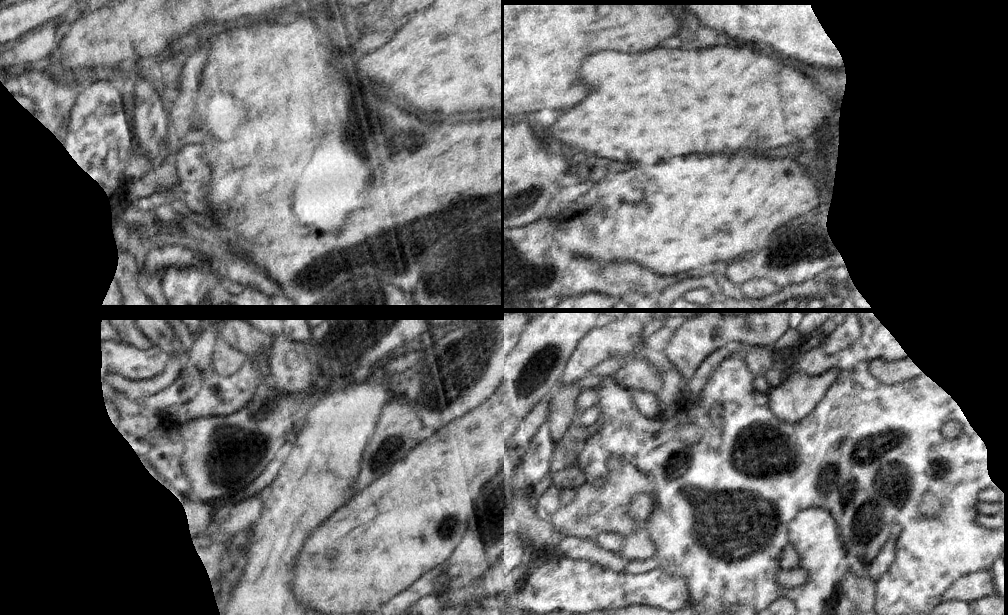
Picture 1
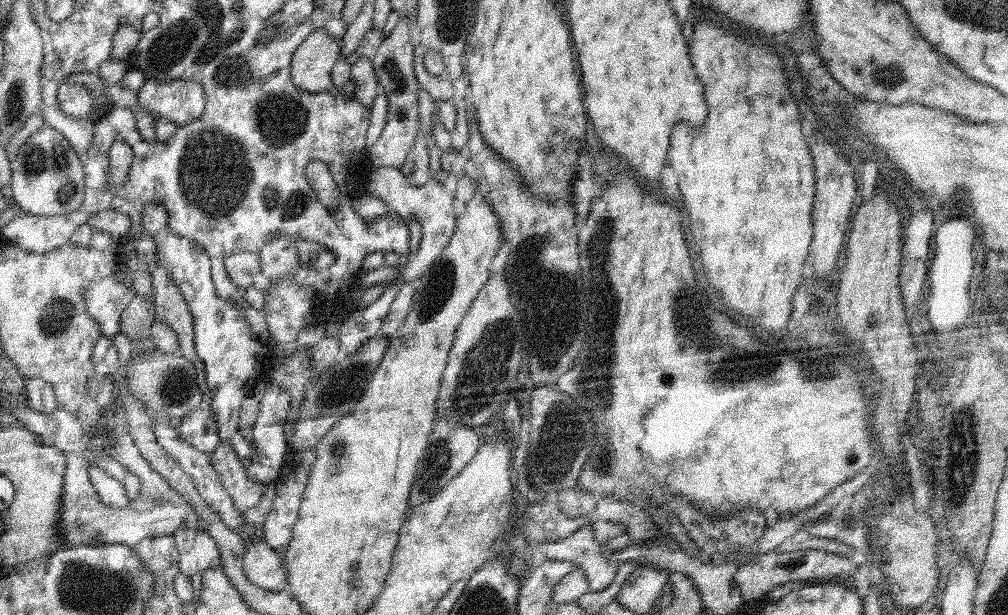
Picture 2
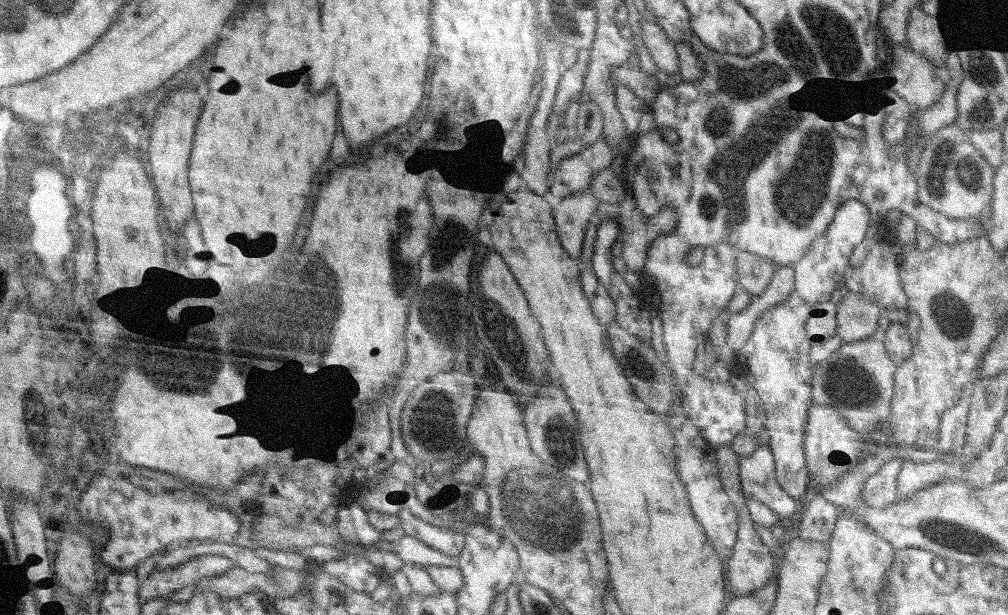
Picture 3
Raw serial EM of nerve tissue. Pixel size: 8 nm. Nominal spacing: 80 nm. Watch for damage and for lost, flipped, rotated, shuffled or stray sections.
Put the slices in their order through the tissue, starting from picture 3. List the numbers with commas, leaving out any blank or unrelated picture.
3, 2, 1

